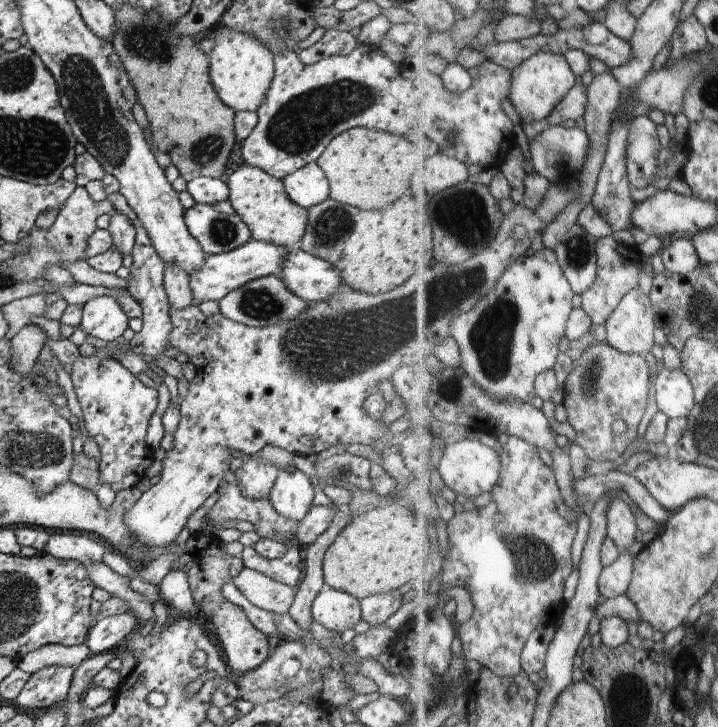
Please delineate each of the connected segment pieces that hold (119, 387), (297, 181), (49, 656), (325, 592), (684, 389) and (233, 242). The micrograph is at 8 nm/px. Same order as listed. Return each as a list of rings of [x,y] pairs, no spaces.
[[[95,355],[80,357],[69,372],[84,416],[84,434],[94,436],[100,449],[98,480],[117,493],[132,488],[146,476],[146,469],[154,460],[145,437],[152,414],[156,412],[158,391],[151,384],[144,385],[140,381],[143,376],[135,376],[120,362],[108,357],[102,360]]]
[[[314,162],[292,172],[282,183],[289,200],[306,210],[326,201],[330,195],[328,180]]]
[[[86,642],[71,647],[48,644],[28,652],[20,662],[17,662],[17,667],[28,674],[48,666],[70,666],[75,669],[82,660],[90,657],[90,651]]]
[[[324,586],[313,601],[313,620],[328,631],[343,633],[361,620],[359,601],[346,592]]]
[[[665,368],[655,381],[660,411],[672,419],[690,417],[697,408],[697,390],[682,369]]]
[[[229,200],[214,202],[214,204],[196,203],[194,207],[185,210],[184,222],[190,234],[194,236],[194,240],[198,240],[198,244],[207,255],[230,252],[252,240],[250,228],[234,211]]]

